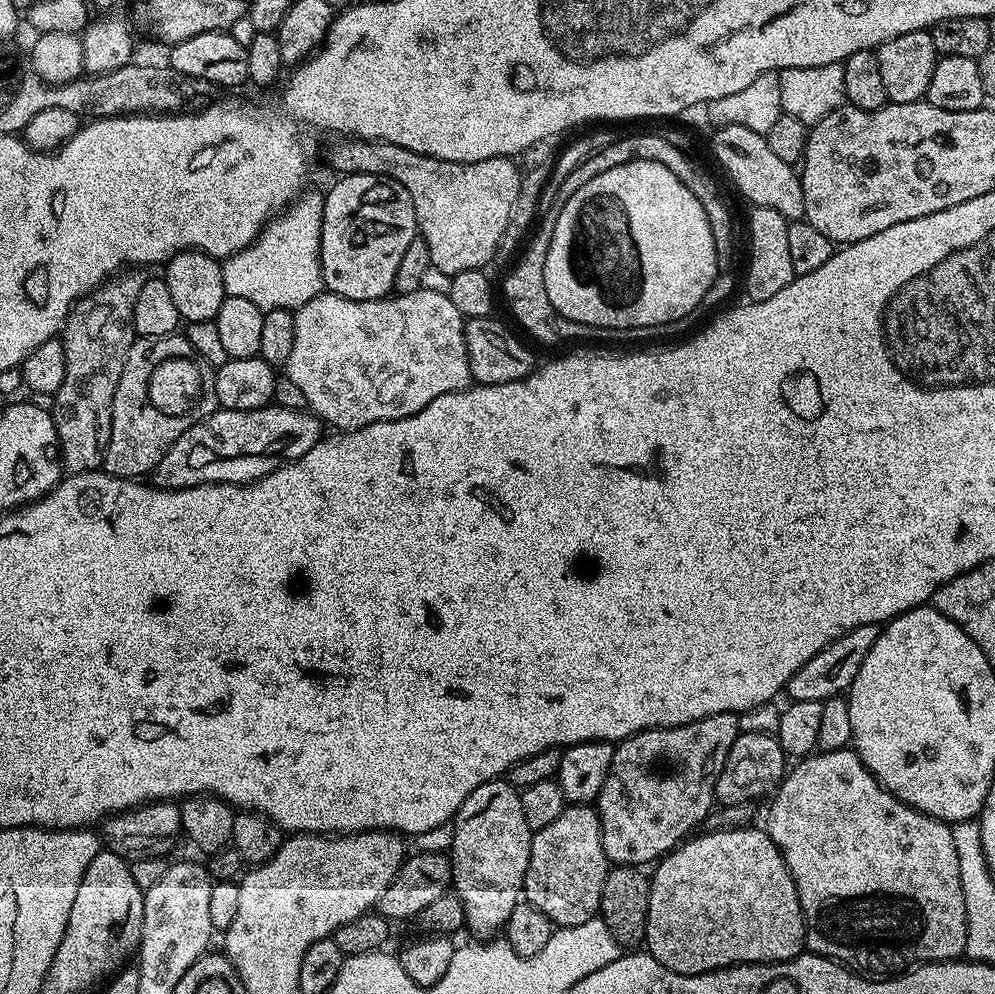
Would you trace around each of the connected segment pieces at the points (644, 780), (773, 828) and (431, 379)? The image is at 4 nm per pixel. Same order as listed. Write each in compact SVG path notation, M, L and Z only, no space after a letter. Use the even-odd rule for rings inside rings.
M731 712L707 716L677 728L650 728L615 745L612 765L598 797L602 846L613 865L645 866L659 861L689 835L691 828L698 827L707 818L714 805L716 776L738 735L736 720Z
M848 748L813 754L797 764L800 765L785 775L771 797L766 831L790 870L800 908L816 908L816 900L824 900L824 896L852 896L852 892L868 892L868 888L912 892L928 908L928 932L924 932L916 956L947 956L950 962L959 961L964 956L968 919L952 828L943 820L922 815L887 792L855 751Z
M420 288L417 292L408 292L397 300L391 300L385 304L374 300L343 300L342 297L324 290L313 300L305 302L304 307L295 313L295 353L290 364L293 368L291 371L307 400L307 407L316 408L312 409L315 415L321 421L329 420L334 426L333 429L365 428L374 418L401 420L418 414L418 410L422 410L431 400L441 396L446 388L449 392L458 392L467 389L473 383L472 370L468 366L470 355L463 338L464 323L452 299L443 291L435 292L432 288ZM383 312L388 316L424 316L428 324L448 324L448 384L444 384L443 374L432 365L436 360L434 353L420 352L419 346L412 344L411 338L392 324L385 326L385 333L382 329L376 328L376 319ZM376 359L384 360L384 364L367 364L367 360ZM370 404L376 409L373 415L370 414Z

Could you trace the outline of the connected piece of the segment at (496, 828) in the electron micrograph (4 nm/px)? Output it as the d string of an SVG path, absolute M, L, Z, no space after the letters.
M496 816L455 817L450 859L452 883L456 897L464 907L467 931L472 931L477 941L488 942L496 931L507 925L510 914L522 900L522 872L512 865L508 844L516 844L520 836L512 820L499 820Z

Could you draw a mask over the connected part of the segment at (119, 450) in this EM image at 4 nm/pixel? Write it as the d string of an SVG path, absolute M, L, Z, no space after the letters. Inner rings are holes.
M140 346L133 347L129 352L122 378L114 390L114 398L110 415L112 417L112 433L108 439L108 449L104 452L102 465L105 473L116 478L124 476L140 476L143 472L151 473L162 462L162 458L172 448L174 438L174 418L164 414L151 400L148 393L150 372L156 366L156 353L148 352ZM160 424L172 424L172 428L160 428Z

